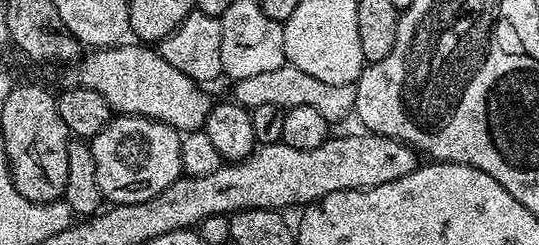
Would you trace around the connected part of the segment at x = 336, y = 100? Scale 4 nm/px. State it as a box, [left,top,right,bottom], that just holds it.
[232,65,356,124]

